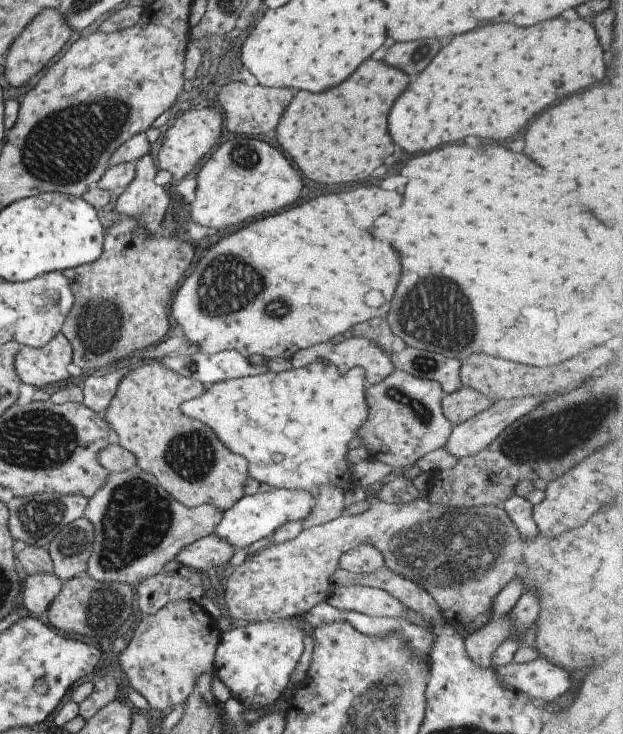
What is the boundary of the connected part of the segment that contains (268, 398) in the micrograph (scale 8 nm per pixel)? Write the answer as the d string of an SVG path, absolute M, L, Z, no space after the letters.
M312 362L289 372L267 372L213 383L200 395L183 401L179 410L190 419L203 422L229 452L242 456L247 461L248 475L259 483L265 482L272 488L303 489L311 494L317 492L317 486L333 483L344 492L355 487L349 474L352 464L345 462L347 442L356 436L355 431L364 423L367 414L364 399L367 384L363 374L360 367L339 374L331 363Z

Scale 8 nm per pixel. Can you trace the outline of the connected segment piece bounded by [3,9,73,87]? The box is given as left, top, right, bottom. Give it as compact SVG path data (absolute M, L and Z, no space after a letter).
M57 9L40 10L12 40L3 59L5 80L15 87L21 86L31 76L37 74L47 62L63 48L63 44L73 34L72 28L65 22L64 16Z

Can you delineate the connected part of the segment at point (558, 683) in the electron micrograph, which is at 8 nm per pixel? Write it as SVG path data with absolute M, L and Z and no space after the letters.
M541 656L528 663L512 660L509 664L495 665L491 670L503 689L523 693L545 703L571 688L571 680L565 669Z

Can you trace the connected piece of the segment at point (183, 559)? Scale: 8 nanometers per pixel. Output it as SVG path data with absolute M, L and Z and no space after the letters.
M211 533L181 549L175 560L194 570L206 570L212 566L223 568L234 552L234 546L228 545L226 540Z

